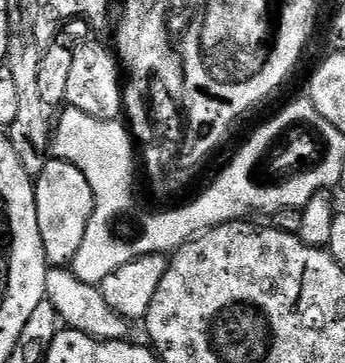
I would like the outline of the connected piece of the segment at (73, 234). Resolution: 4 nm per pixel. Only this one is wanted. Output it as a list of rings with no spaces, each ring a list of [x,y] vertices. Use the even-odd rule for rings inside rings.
[[[46,162],[42,176],[36,180],[35,206],[48,264],[52,268],[63,269],[72,262],[83,243],[86,226],[94,211],[94,195],[78,169],[70,164],[55,163]]]

